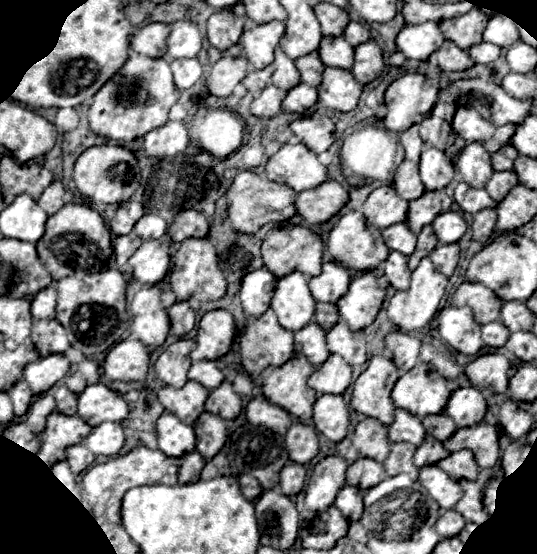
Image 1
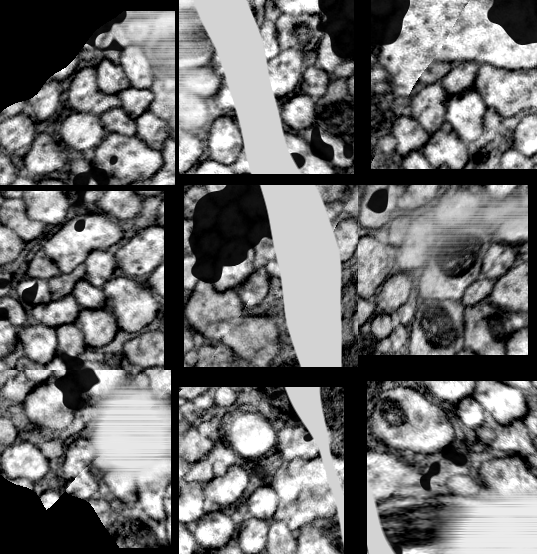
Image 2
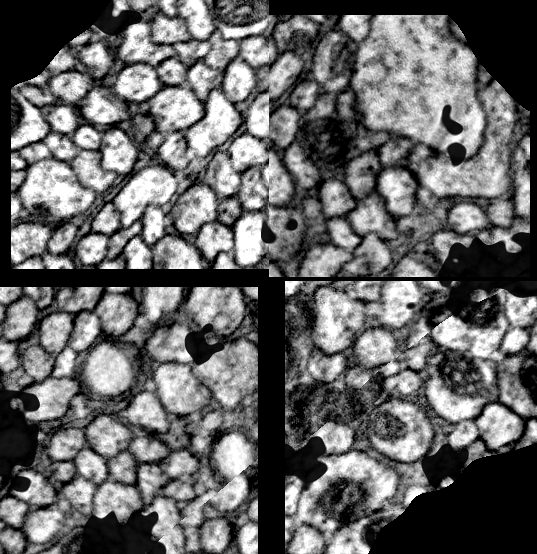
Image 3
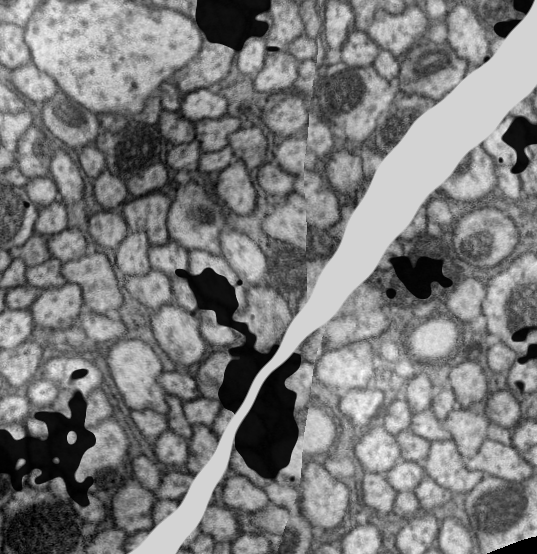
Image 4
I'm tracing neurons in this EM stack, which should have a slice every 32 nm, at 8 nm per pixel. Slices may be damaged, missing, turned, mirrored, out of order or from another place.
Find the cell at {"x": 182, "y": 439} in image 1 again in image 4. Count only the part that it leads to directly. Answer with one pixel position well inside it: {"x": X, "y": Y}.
{"x": 201, "y": 105}

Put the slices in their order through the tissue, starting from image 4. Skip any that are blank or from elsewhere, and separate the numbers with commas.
4, 3, 1, 2

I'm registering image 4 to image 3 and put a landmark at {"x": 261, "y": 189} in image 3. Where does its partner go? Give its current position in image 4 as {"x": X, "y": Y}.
{"x": 168, "y": 250}

